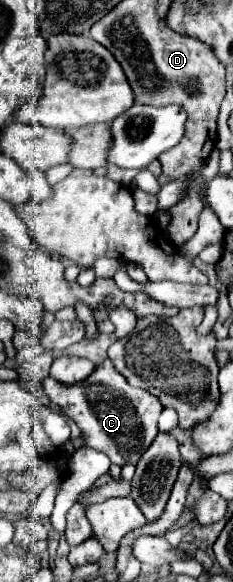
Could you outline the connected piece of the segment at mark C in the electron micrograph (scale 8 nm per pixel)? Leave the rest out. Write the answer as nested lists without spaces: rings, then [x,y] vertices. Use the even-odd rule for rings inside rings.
[[[109,359],[101,363],[85,383],[65,387],[59,385],[55,379],[47,377],[47,381],[43,381],[41,385],[47,397],[65,415],[69,415],[79,425],[79,429],[83,429],[87,445],[91,445],[97,451],[105,451],[113,465],[137,465],[139,457],[147,451],[147,447],[153,443],[157,435],[157,419],[163,411],[161,401],[153,393],[129,385],[127,379],[113,367]]]

